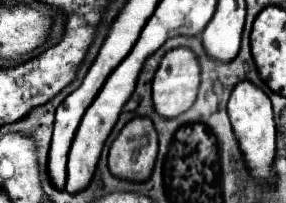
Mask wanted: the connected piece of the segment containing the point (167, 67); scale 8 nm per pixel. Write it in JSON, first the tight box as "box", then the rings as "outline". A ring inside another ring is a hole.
{"box":[153,48,199,118],"outline":[[[189,48],[167,52],[153,78],[153,106],[163,118],[177,118],[195,102],[199,88],[197,58]]]}

